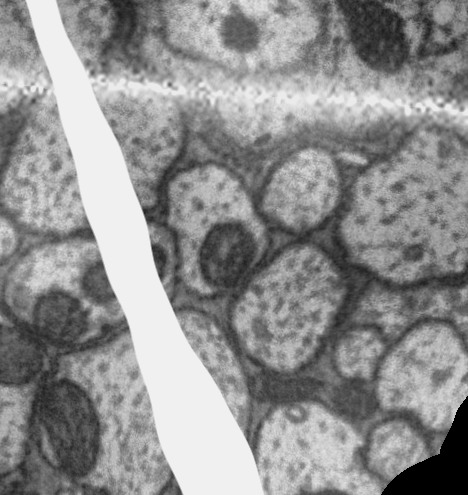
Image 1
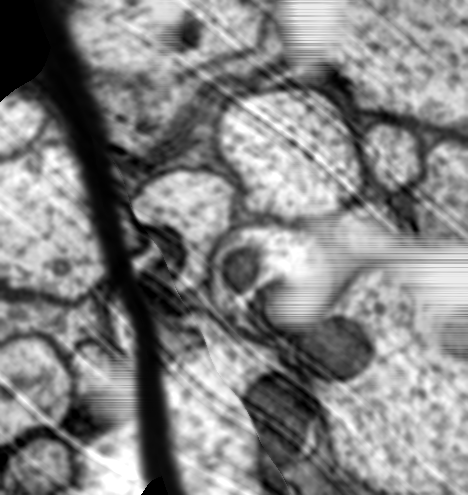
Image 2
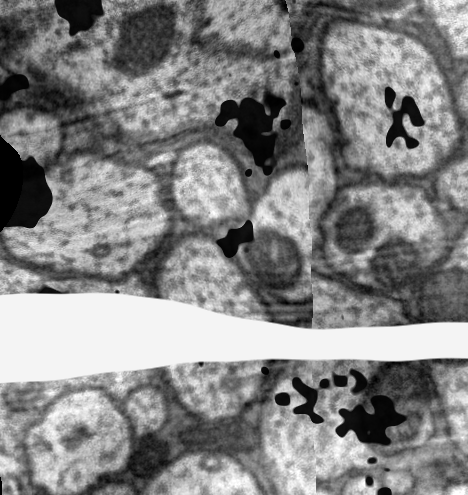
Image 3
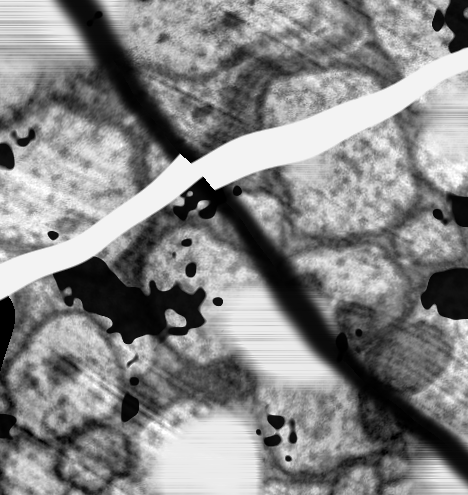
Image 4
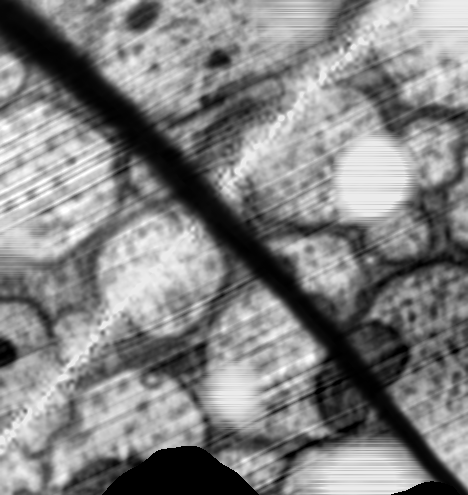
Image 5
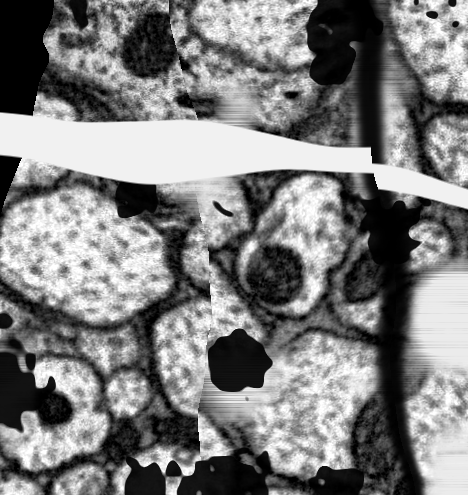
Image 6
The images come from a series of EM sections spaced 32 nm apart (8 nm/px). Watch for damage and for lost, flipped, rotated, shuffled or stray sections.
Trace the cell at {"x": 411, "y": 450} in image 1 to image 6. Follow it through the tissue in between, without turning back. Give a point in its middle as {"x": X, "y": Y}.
{"x": 72, "y": 493}

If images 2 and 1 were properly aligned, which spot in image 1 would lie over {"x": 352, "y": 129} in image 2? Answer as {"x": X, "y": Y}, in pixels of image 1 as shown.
{"x": 13, "y": 136}

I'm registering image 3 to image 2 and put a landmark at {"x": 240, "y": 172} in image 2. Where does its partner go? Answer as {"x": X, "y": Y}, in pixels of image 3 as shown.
{"x": 339, "y": 115}

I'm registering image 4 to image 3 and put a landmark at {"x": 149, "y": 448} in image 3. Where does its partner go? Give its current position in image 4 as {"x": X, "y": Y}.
{"x": 138, "y": 392}

